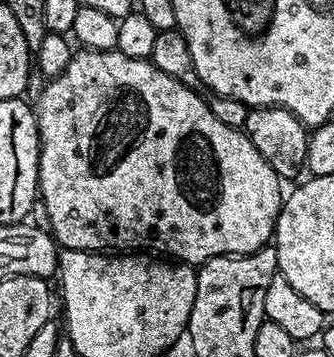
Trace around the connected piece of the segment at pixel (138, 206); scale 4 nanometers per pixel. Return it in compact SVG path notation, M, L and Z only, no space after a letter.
M85 49L73 52L66 71L51 78L48 85L34 101L36 126L40 132L40 187L39 200L44 201L46 222L57 246L64 249L87 249L89 251L151 251L177 262L199 267L211 257L241 257L265 248L273 240L276 231L276 217L280 213L282 192L281 174L266 159L262 159L258 147L246 136L243 129L226 127L214 115L207 100L195 89L186 87L178 79L158 71L151 60L130 59L114 49Z

